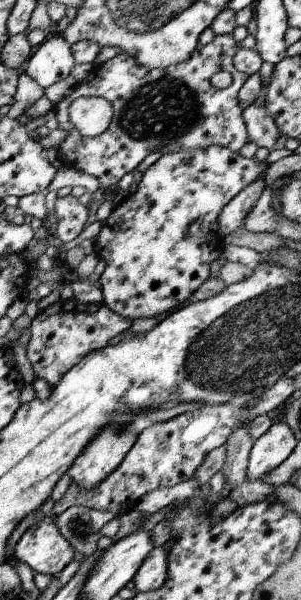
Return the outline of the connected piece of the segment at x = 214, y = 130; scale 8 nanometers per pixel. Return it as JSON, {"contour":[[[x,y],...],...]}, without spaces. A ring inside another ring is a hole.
{"contour":[[[218,34],[205,46],[198,44],[186,61],[168,66],[166,69],[142,67],[131,55],[124,52],[117,53],[108,61],[93,67],[70,95],[54,105],[52,115],[58,120],[59,129],[68,132],[66,138],[58,146],[64,166],[94,175],[100,187],[107,188],[110,185],[116,185],[126,173],[133,172],[154,151],[163,151],[165,154],[194,148],[206,149],[208,146],[222,146],[235,152],[240,151],[249,141],[249,137],[243,118],[243,109],[240,109],[237,97],[249,75],[238,71],[234,65],[233,57],[238,50],[237,46],[239,43],[232,34]],[[218,71],[228,71],[232,75],[232,83],[229,87],[217,89],[210,84],[210,78]],[[82,96],[100,96],[112,104],[113,118],[104,133],[94,137],[84,137],[70,121],[70,104]]]}

